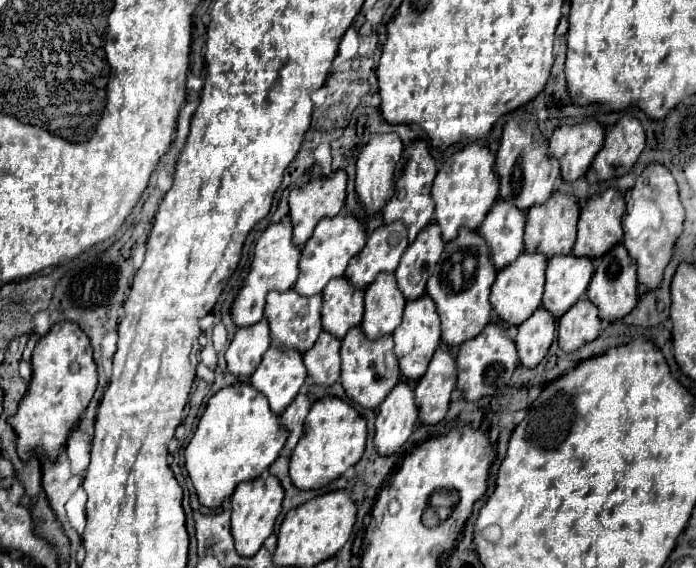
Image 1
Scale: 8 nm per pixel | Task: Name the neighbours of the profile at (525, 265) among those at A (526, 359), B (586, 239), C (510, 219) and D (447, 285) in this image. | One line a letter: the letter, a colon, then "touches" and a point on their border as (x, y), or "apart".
A: touches (529, 316)
B: apart
C: touches (512, 263)
D: touches (490, 291)

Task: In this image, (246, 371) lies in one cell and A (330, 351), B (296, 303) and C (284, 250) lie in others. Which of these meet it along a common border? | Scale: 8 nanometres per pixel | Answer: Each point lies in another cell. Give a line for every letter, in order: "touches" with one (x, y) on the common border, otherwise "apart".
A: apart
B: touches (268, 330)
C: touches (251, 325)

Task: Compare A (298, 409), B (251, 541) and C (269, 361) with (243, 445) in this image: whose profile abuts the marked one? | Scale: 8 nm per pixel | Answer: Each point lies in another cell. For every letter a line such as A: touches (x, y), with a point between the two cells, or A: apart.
A: touches (286, 434)
B: touches (246, 481)
C: touches (265, 397)

